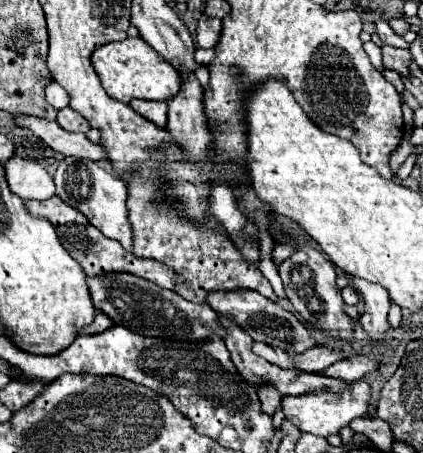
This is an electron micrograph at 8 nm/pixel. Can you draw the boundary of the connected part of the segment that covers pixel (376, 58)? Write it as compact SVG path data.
M370 40L363 44L363 48L369 56L369 59L373 66L380 72L383 72L384 67L382 63L382 54L380 47L378 47L374 42Z

